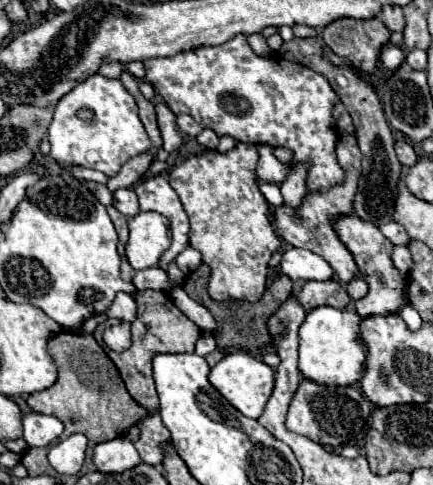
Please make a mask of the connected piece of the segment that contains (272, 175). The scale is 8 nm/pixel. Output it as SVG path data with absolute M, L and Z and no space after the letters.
M257 145L257 151L259 151L257 177L267 183L277 183L277 185L283 183L289 167L277 161L277 157L273 155L273 147L271 145Z

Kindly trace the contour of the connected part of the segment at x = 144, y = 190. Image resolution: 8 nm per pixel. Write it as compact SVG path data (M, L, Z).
M161 175L149 177L147 181L135 183L135 193L139 199L141 211L157 211L165 215L171 223L171 247L161 255L159 267L167 271L167 265L175 261L175 257L189 245L189 219L183 211L179 197L175 195L169 181Z

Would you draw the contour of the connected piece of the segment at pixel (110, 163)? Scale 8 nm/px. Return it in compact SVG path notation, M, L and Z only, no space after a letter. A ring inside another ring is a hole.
M99 73L91 75L87 83L79 83L79 87L75 87L71 95L65 95L55 107L49 125L51 157L61 167L79 165L97 169L107 177L117 175L131 157L151 149L151 139L137 111L139 107L133 95L119 79L103 79Z

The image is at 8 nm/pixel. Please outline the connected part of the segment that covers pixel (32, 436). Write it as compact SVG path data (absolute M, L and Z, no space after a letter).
M29 413L23 417L23 439L29 447L45 447L63 433L63 423L51 415Z

